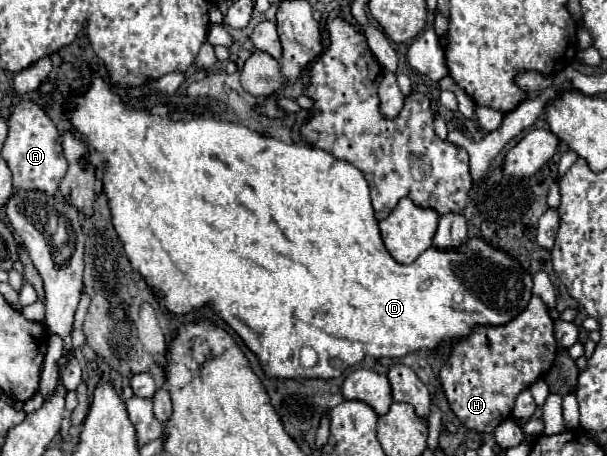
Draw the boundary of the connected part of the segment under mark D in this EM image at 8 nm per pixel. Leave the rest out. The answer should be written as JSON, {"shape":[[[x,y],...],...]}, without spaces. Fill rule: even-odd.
{"shape":[[[90,69],[90,77],[92,79],[90,79],[88,91],[70,93],[68,101],[64,103],[64,115],[72,123],[74,131],[88,145],[88,157],[82,157],[80,165],[82,167],[92,165],[96,169],[96,177],[100,179],[104,193],[108,195],[112,225],[118,233],[120,243],[124,245],[132,271],[136,271],[146,281],[146,285],[150,287],[154,295],[164,293],[162,305],[172,315],[188,315],[192,311],[200,311],[202,307],[210,307],[226,325],[230,325],[240,335],[244,345],[260,359],[260,365],[266,377],[270,379],[304,377],[304,379],[328,381],[328,379],[340,377],[348,367],[360,363],[366,355],[372,355],[376,359],[380,357],[394,359],[394,357],[404,357],[420,349],[436,349],[448,339],[468,335],[474,325],[504,325],[526,309],[532,297],[532,275],[526,273],[516,259],[490,247],[482,239],[476,239],[476,237],[468,239],[468,243],[460,247],[460,251],[466,251],[466,253],[438,251],[430,247],[410,265],[396,263],[380,239],[378,221],[374,217],[374,209],[370,203],[368,183],[364,175],[350,163],[334,159],[330,153],[318,147],[306,147],[296,143],[288,145],[274,137],[252,131],[240,123],[228,123],[214,117],[206,119],[204,113],[210,113],[210,109],[204,109],[204,107],[190,107],[190,111],[198,115],[190,121],[174,119],[172,113],[176,111],[176,107],[168,103],[156,103],[154,107],[132,107],[118,93],[114,93],[112,85],[106,83],[102,75],[98,75],[94,69]],[[302,347],[312,347],[318,353],[316,367],[312,369],[300,367],[298,353]]]}

